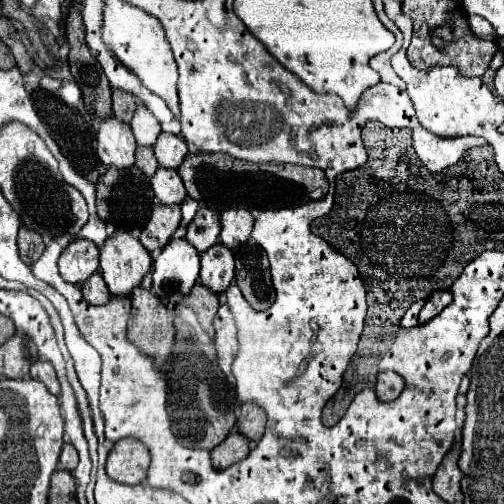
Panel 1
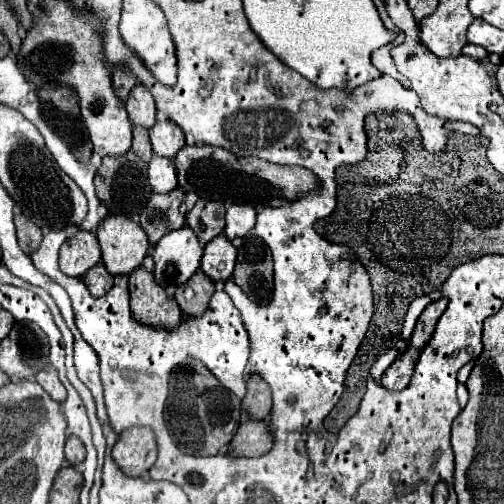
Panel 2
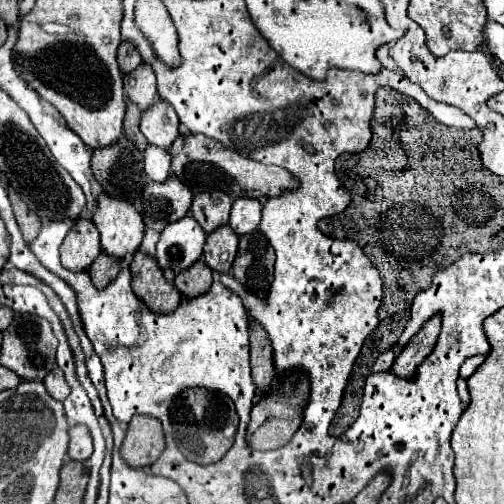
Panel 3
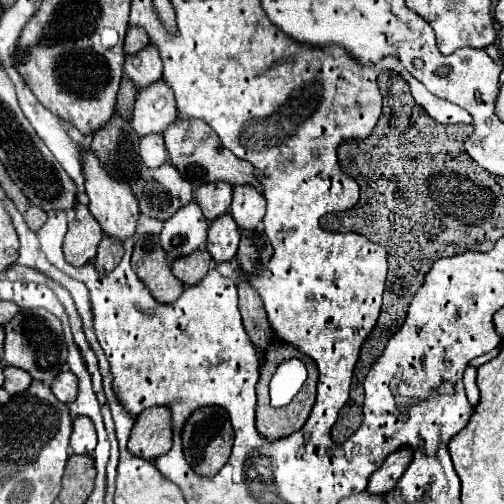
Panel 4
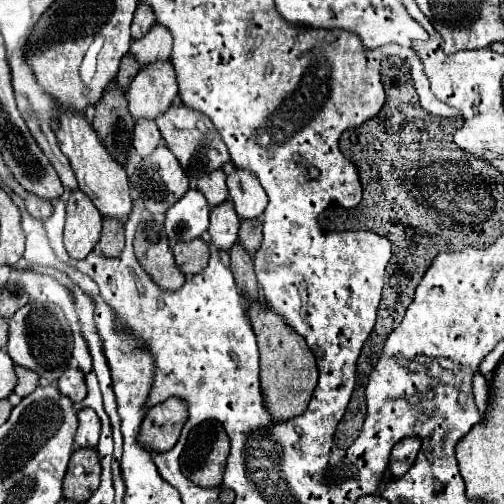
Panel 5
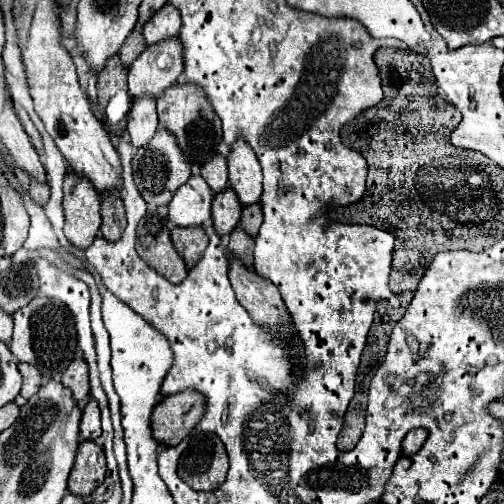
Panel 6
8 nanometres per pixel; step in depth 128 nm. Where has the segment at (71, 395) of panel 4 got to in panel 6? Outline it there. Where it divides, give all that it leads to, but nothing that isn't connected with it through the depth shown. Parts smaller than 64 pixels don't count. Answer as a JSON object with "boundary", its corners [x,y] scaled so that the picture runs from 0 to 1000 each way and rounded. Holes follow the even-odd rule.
{"boundary":[[[163,710],[147,714],[147,718],[135,726],[135,734],[123,742],[123,762],[143,774],[143,786],[147,786],[155,798],[175,786],[175,778],[179,778],[175,726],[171,726],[171,718],[167,718]]]}

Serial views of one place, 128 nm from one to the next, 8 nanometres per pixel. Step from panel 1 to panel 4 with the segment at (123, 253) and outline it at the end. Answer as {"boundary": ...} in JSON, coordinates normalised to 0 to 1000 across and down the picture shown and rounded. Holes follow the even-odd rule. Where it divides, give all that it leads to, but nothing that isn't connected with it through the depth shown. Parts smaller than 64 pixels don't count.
{"boundary":[[[187,302],[167,306],[167,349],[171,349],[171,385],[179,393],[175,413],[179,413],[183,429],[194,437],[194,444],[202,448],[202,460],[214,472],[230,472],[230,476],[262,472],[270,464],[270,444],[274,444],[274,433],[278,433],[278,417],[274,417],[274,401],[270,401],[258,369],[218,353],[214,341],[198,329]]]}

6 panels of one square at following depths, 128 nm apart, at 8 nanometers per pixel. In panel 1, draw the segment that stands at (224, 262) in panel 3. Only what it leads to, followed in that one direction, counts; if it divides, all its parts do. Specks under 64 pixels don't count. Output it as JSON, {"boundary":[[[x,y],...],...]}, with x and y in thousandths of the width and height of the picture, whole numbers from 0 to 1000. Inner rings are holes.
{"boundary":[[[429,484],[401,504],[397,560],[413,575],[421,575],[425,583],[440,583],[456,567],[460,552],[464,552],[464,508],[448,488]]]}

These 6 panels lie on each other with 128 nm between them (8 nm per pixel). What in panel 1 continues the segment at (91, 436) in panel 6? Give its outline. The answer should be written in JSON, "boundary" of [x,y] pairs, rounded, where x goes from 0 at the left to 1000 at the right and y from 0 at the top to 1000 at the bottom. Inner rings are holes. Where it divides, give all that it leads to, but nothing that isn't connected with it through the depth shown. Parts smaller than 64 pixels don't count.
{"boundary":[[[131,881],[127,885],[127,893],[119,901],[119,921],[135,937],[143,937],[151,929],[151,921],[155,921],[155,897],[151,897],[151,889],[143,881]]]}

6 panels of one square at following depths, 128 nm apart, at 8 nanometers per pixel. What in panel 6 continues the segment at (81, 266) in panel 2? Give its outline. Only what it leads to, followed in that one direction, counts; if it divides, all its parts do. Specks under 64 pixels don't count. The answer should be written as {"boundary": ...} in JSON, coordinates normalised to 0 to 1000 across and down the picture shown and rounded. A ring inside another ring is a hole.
{"boundary":[[[131,345],[127,357],[127,464],[143,488],[167,496],[198,452],[198,389],[171,353]]]}

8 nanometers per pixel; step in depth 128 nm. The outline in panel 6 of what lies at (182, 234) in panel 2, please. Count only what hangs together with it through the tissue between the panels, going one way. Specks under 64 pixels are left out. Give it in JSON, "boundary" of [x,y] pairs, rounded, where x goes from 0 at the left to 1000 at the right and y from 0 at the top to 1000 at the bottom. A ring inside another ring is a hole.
{"boundary":[[[381,349],[365,369],[357,369],[333,405],[337,452],[377,452],[401,448],[417,433],[417,401],[425,385],[417,369],[397,353]]]}

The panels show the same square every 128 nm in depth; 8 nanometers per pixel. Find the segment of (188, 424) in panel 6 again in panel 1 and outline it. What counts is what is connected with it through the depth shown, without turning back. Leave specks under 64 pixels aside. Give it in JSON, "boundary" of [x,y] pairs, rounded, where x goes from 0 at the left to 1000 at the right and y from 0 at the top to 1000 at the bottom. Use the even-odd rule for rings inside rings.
{"boundary":[[[242,869],[226,881],[214,901],[210,940],[218,952],[238,960],[278,960],[290,948],[290,933],[298,921],[298,901],[290,885],[266,869]]]}

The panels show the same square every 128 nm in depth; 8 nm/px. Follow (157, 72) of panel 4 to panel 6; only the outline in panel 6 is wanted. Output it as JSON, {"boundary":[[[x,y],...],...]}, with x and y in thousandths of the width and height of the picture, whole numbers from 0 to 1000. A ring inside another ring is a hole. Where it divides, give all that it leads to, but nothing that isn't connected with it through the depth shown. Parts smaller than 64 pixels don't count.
{"boundary":[[[325,12],[321,20],[313,20],[282,56],[286,63],[286,79],[290,91],[302,91],[317,79],[333,79],[333,75],[349,75],[357,63],[357,28],[349,16],[341,12]]]}

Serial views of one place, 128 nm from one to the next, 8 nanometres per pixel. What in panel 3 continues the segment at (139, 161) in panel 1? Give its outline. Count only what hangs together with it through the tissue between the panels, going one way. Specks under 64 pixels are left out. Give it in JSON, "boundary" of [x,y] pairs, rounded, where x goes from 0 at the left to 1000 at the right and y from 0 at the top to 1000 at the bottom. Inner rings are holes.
{"boundary":[[[254,202],[250,214],[250,234],[246,234],[246,266],[254,278],[262,278],[270,286],[270,294],[278,294],[278,302],[286,302],[286,294],[294,290],[294,278],[286,278],[286,266],[278,262],[278,214],[270,214],[270,206]]]}

